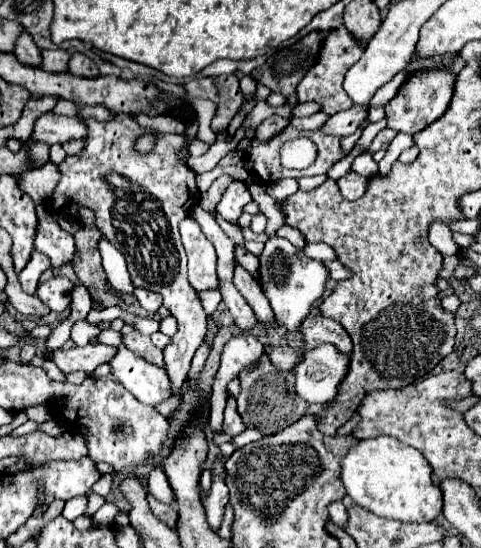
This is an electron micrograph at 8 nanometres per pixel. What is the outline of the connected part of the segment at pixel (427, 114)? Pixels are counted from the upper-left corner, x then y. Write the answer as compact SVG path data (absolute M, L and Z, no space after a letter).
M431 70L431 72L415 72L397 92L397 96L387 102L385 106L385 120L387 128L395 132L405 132L405 134L417 134L447 110L451 96L453 96L453 80L455 74L449 70Z

